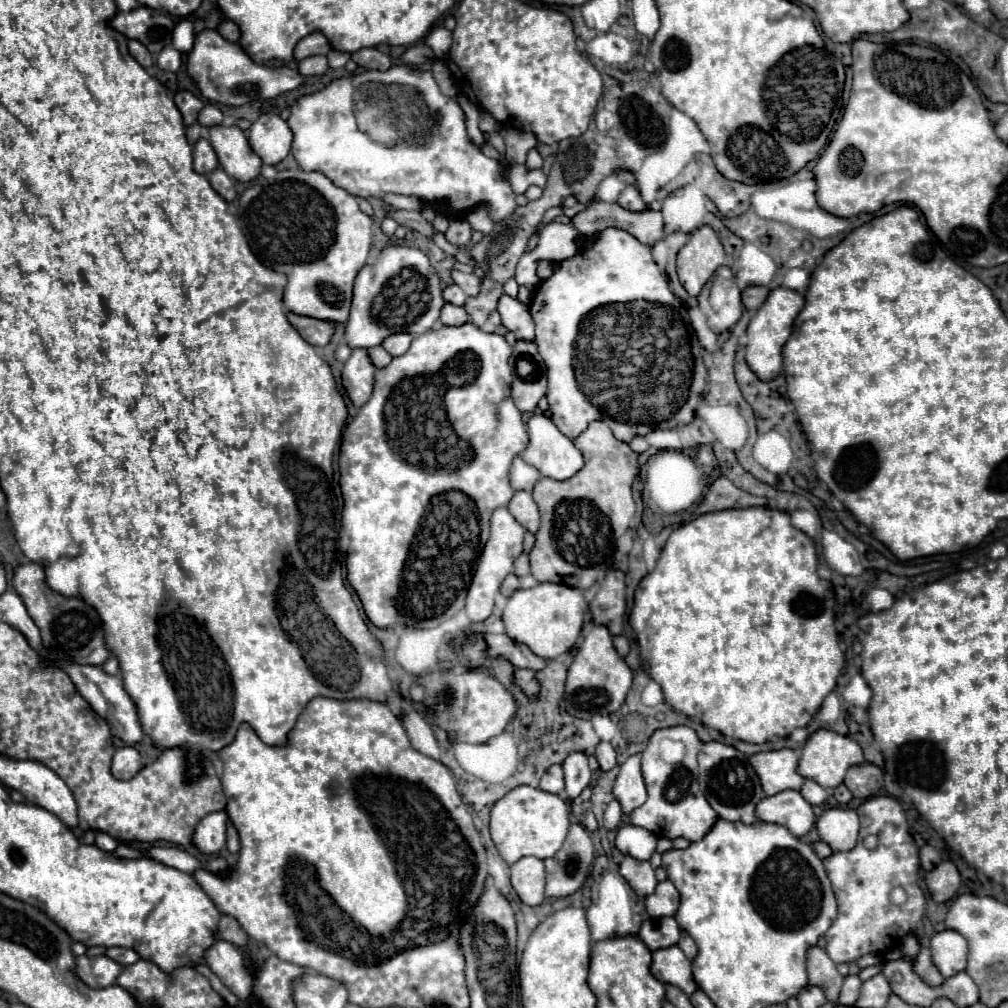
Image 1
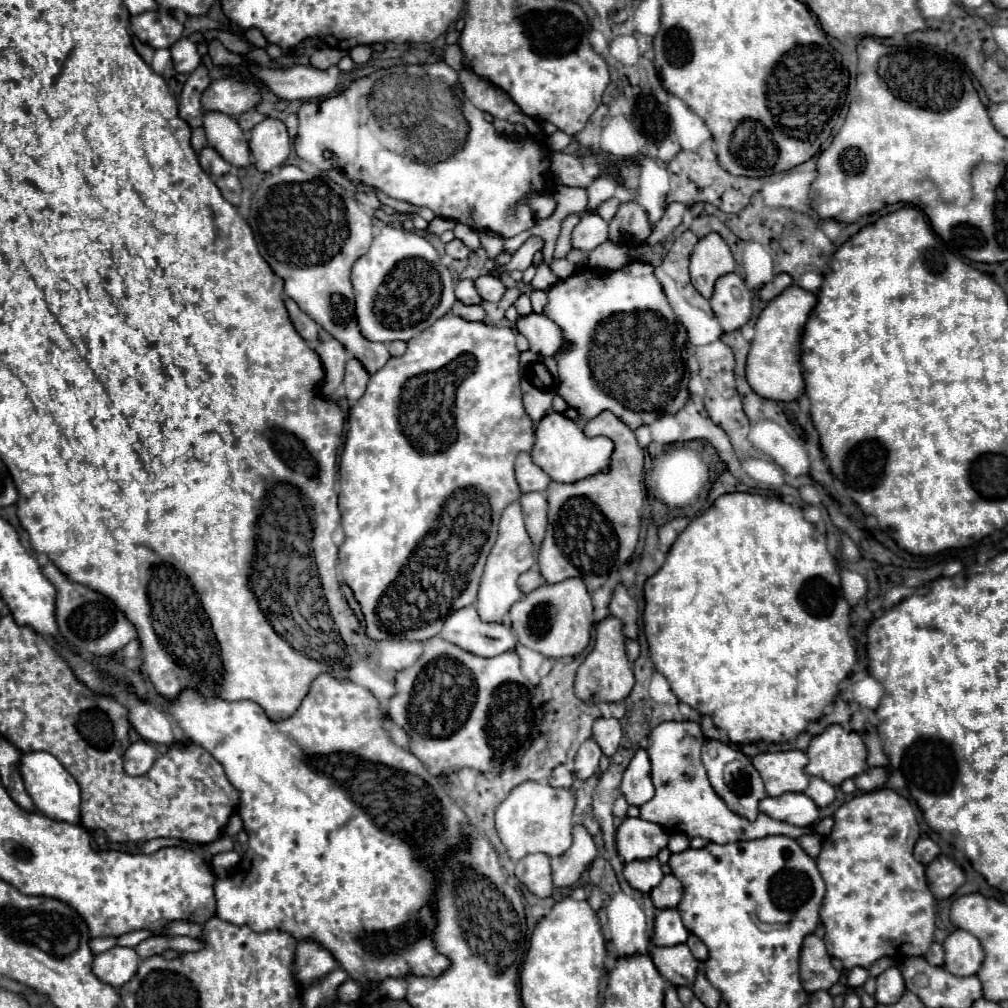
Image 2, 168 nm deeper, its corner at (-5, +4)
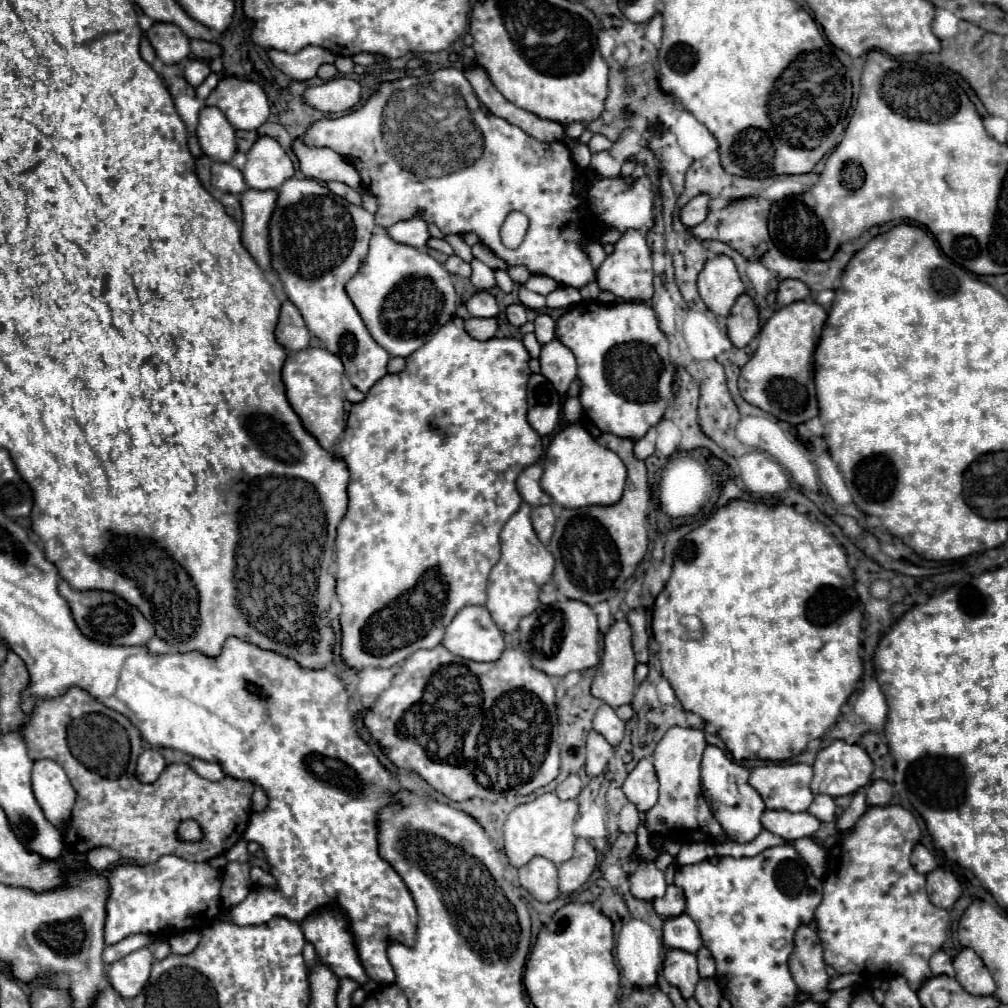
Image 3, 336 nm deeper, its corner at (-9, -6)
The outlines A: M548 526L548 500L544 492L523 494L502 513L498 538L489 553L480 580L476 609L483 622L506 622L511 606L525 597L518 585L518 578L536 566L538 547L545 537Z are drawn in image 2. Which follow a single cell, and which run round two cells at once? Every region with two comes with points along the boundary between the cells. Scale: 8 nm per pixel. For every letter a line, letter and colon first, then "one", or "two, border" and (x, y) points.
A: two, border (519, 501), (525, 531), (537, 547)

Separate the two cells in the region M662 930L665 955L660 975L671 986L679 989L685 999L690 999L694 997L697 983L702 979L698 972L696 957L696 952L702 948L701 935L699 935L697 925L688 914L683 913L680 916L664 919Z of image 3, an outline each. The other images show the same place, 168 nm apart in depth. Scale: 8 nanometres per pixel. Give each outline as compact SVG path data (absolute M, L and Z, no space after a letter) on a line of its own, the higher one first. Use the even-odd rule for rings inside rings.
M688 914L664 919L662 930L665 950L684 950L696 954L699 948L702 948L697 925Z
M665 950L662 972L667 983L679 989L685 999L694 997L697 983L702 978L698 972L696 954L684 950Z

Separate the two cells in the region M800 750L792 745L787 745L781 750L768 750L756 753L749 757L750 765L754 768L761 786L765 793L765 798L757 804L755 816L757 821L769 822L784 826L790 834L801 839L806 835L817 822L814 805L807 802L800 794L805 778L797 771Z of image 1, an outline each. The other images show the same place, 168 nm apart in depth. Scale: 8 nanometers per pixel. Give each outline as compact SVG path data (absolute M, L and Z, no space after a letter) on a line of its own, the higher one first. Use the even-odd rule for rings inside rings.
M787 745L781 750L768 750L749 757L765 796L784 790L801 790L805 778L797 771L800 750Z
M784 790L773 796L765 796L757 804L757 821L784 826L790 834L801 839L817 822L814 805L802 797L799 790Z

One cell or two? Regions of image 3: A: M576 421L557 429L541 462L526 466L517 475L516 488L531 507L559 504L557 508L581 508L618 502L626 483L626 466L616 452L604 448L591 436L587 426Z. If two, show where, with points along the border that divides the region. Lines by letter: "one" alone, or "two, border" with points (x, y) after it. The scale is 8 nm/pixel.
A: two, border (541, 462), (542, 474), (539, 483), (550, 496), (553, 503)

